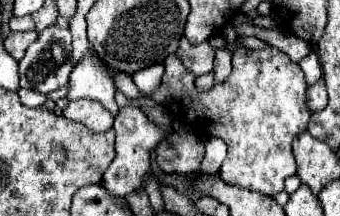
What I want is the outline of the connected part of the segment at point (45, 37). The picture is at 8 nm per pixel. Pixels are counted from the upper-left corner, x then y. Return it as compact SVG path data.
M56 25L48 27L46 31L42 31L38 35L38 39L28 47L26 55L22 57L22 61L18 63L18 71L20 71L20 87L24 89L34 89L38 93L48 95L54 89L60 89L68 83L68 75L72 71L70 65L70 47L72 47L72 35L66 29L60 29Z

